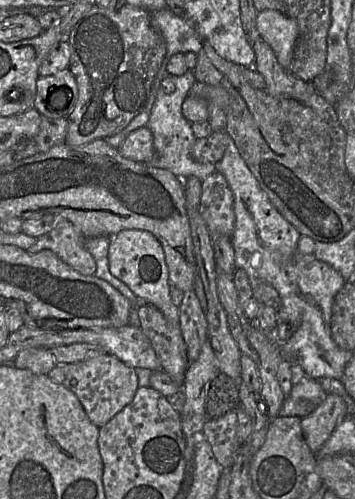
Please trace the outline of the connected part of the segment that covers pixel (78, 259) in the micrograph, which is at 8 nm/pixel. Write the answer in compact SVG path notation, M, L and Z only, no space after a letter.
M67 220L37 238L28 252L35 254L43 249L49 249L79 273L93 275L96 271L96 262L86 250L85 241L86 238L82 233Z

